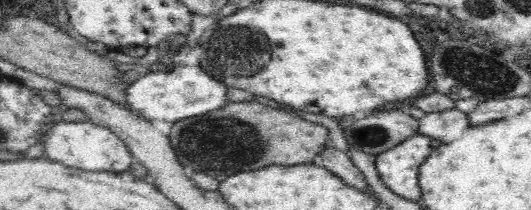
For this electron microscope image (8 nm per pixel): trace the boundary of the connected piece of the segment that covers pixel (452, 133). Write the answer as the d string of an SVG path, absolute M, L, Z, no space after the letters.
M456 108L427 113L424 118L420 119L420 133L439 141L440 144L458 140L471 126L473 125L469 113Z

